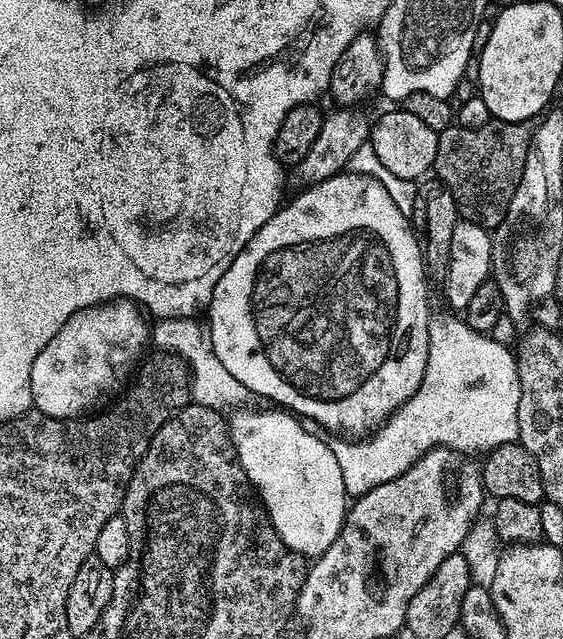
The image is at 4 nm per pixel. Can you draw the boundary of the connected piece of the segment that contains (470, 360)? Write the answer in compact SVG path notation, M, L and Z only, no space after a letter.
M451 310L442 311L432 311L427 318L429 354L421 386L417 386L415 393L370 434L362 438L344 438L339 434L332 437L333 458L337 458L337 466L341 466L348 497L358 498L381 486L381 482L393 482L393 478L405 474L405 470L430 448L450 448L456 454L486 454L492 448L518 441L519 365L516 353L498 344L490 335L473 330L462 315Z

